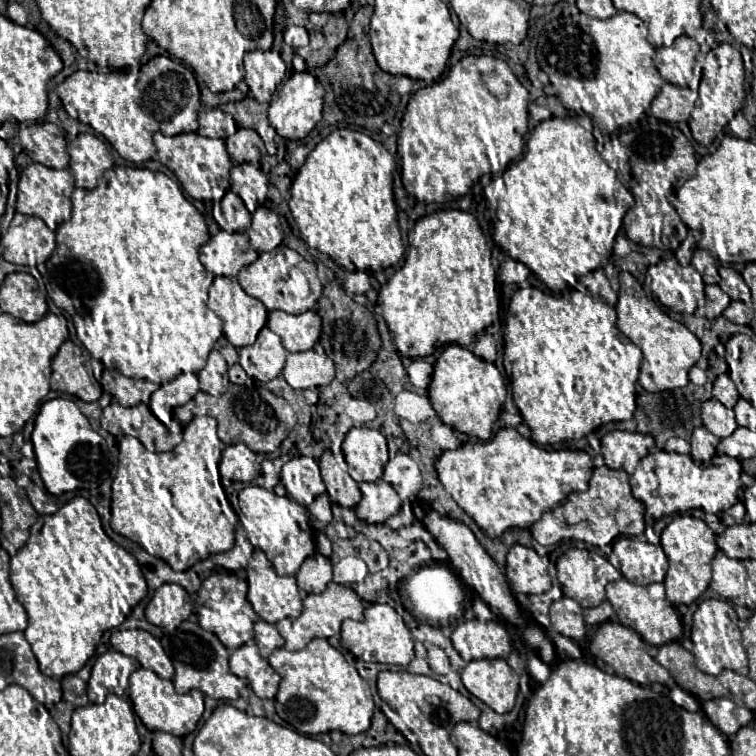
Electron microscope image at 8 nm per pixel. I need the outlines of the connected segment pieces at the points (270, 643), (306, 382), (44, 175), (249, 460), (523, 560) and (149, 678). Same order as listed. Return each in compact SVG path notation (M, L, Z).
M259 620L259 622L255 624L255 644L257 644L259 650L261 650L261 656L263 656L263 658L269 658L269 654L271 654L273 650L277 650L277 648L283 646L283 638L281 638L281 634L277 632L275 624L269 624L269 622L265 622L265 620Z
M320 343L315 349L307 352L287 354L287 364L283 368L283 376L291 388L305 390L305 388L319 388L327 386L335 376L333 360L325 354Z
M29 164L19 178L17 192L17 212L27 216L41 218L51 230L57 230L59 224L71 218L71 192L75 190L75 180L69 170L53 170L43 164Z
M233 444L223 450L219 472L227 480L251 482L255 476L259 476L259 462L255 452L251 452L245 444Z
M513 544L507 554L505 574L519 594L543 594L551 588L551 578L547 574L547 566L539 558L533 548Z
M139 668L131 674L129 698L131 698L135 714L141 718L141 722L145 724L147 730L163 730L163 732L171 732L175 736L185 736L189 732L181 732L181 730L193 732L203 714L203 694L199 690L191 690L187 694L177 694L171 680L163 680L153 670L145 670L145 668Z

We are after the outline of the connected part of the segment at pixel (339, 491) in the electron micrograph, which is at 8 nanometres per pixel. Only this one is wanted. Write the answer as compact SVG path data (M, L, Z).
M331 450L323 452L323 456L319 458L319 468L321 468L321 476L327 486L327 494L331 502L339 506L347 506L347 508L353 508L355 504L359 504L361 492L359 492L357 482L339 468Z

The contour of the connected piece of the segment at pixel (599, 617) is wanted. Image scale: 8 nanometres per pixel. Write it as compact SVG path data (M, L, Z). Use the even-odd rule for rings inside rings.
M603 600L603 602L601 602L599 606L595 606L595 608L585 608L585 610L583 610L583 618L585 618L585 622L591 624L591 626L603 624L603 622L611 620L611 616L613 616L613 608L611 608L611 604L609 604L607 600Z

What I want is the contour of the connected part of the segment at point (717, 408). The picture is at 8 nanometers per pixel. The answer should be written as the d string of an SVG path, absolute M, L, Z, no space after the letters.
M711 398L707 402L703 402L701 408L701 418L703 418L703 426L713 432L719 438L727 438L733 434L733 430L737 428L735 416L731 410L727 410L719 400Z

